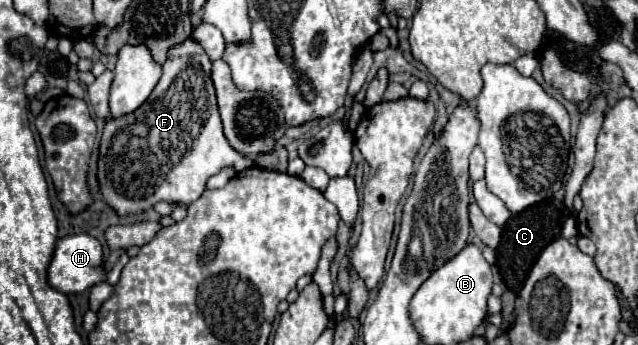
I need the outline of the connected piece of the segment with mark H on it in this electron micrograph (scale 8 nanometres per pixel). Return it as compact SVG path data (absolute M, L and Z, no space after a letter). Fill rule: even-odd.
M68 235L56 241L56 249L48 267L48 283L62 293L80 293L106 279L102 267L102 245L92 235Z

